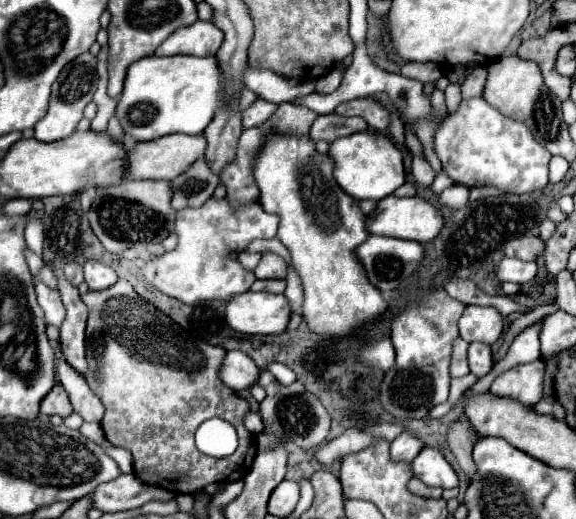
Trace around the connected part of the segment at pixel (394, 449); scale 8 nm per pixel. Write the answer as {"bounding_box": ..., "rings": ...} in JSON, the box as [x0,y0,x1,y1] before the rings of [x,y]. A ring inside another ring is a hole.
{"bounding_box":[391,431,423,463],"rings":[[[403,431],[395,441],[391,441],[391,459],[411,463],[421,449],[423,449],[423,443],[413,433]]]}

